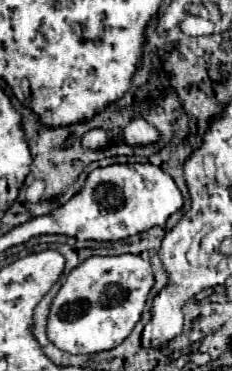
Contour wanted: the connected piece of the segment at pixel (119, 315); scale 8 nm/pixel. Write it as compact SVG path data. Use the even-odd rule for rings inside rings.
M139 255L89 257L69 273L67 281L55 295L47 319L47 339L51 339L61 351L73 355L89 355L117 347L141 319L151 287L151 265ZM103 291L105 305L101 303Z

